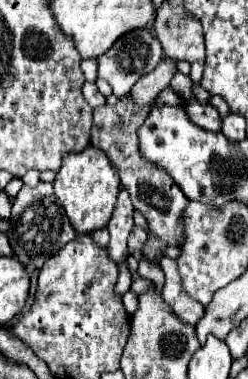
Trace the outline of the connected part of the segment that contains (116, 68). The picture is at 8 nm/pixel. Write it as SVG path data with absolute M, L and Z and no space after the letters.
M150 28L130 30L126 34L122 34L110 50L106 50L102 56L98 56L98 78L106 80L112 86L112 92L116 98L122 98L130 92L130 88L136 84L136 80L142 78L144 74L148 74L150 70L154 70L162 58L164 58L162 46Z

